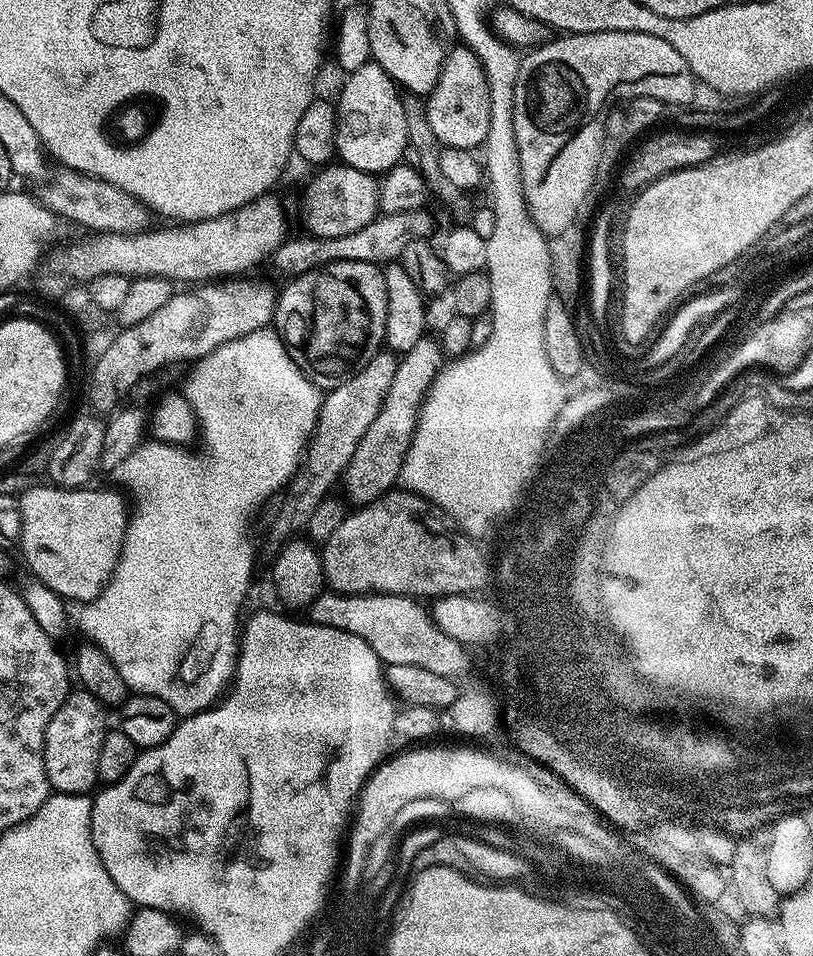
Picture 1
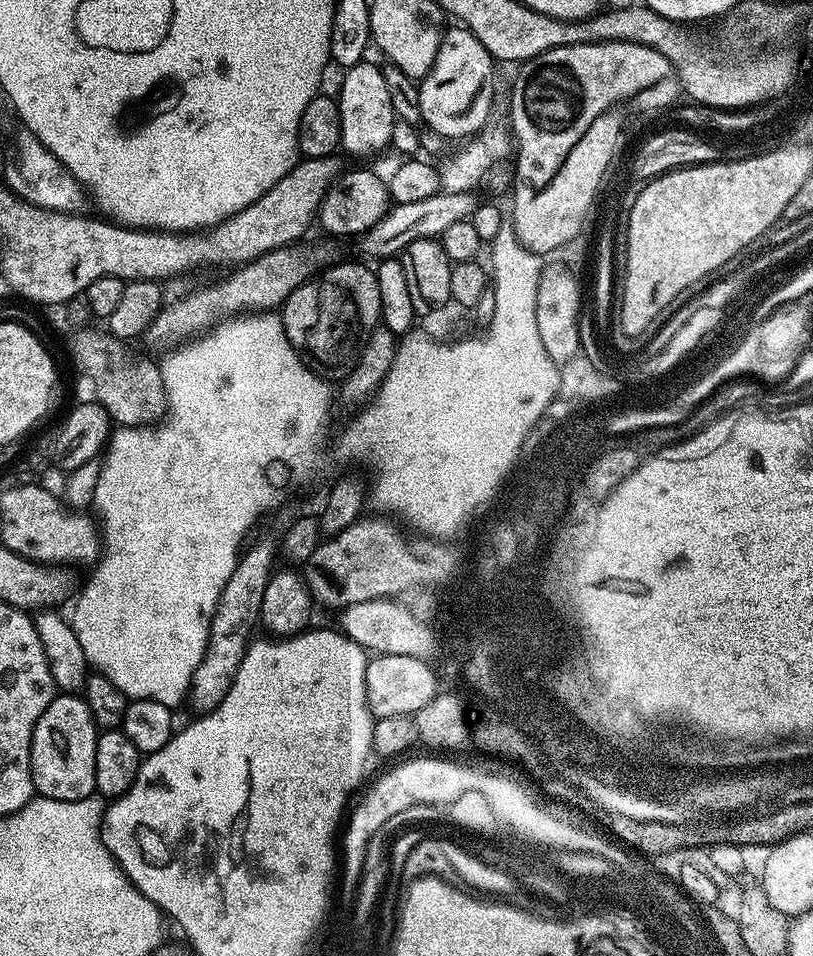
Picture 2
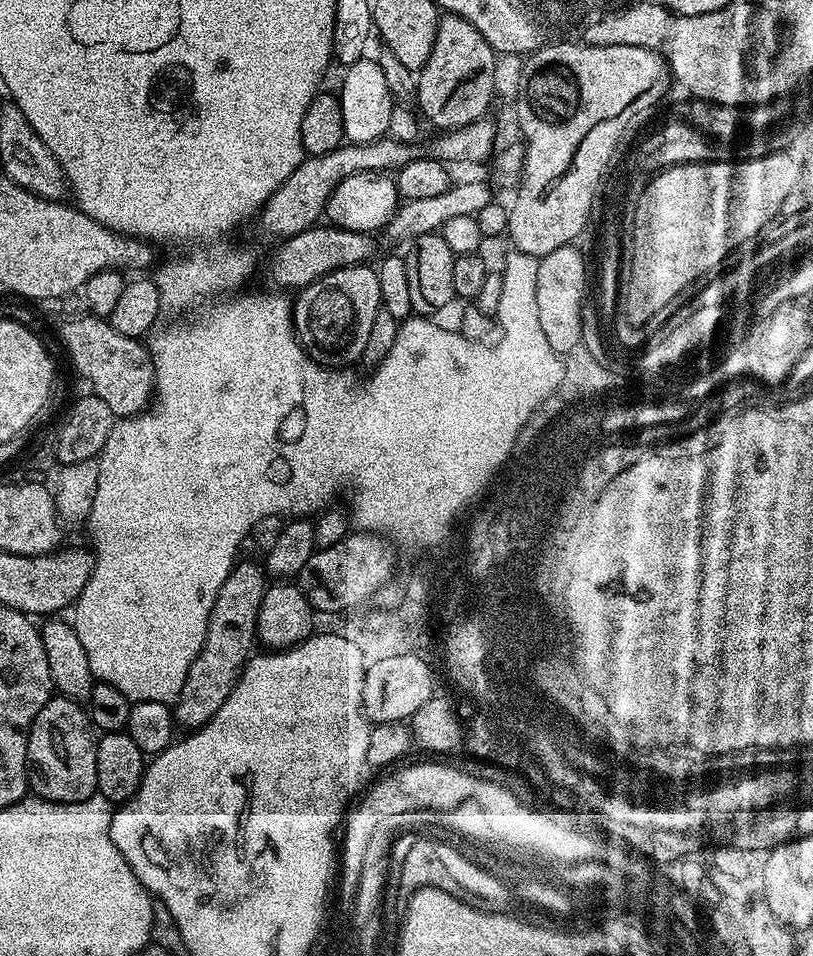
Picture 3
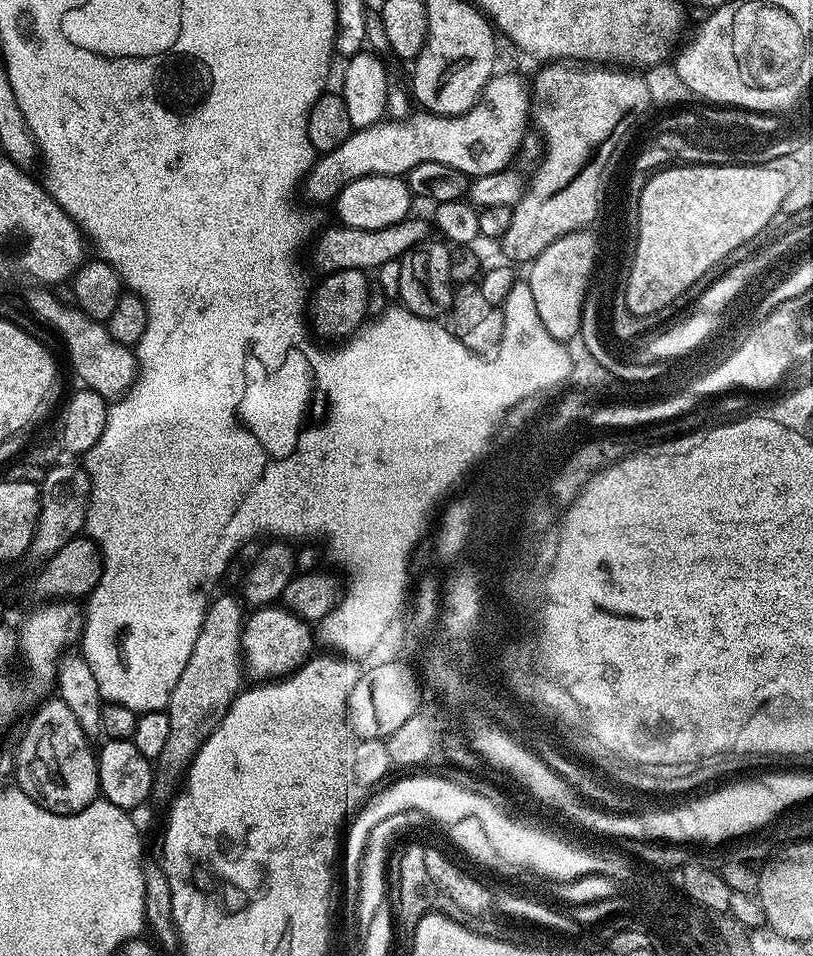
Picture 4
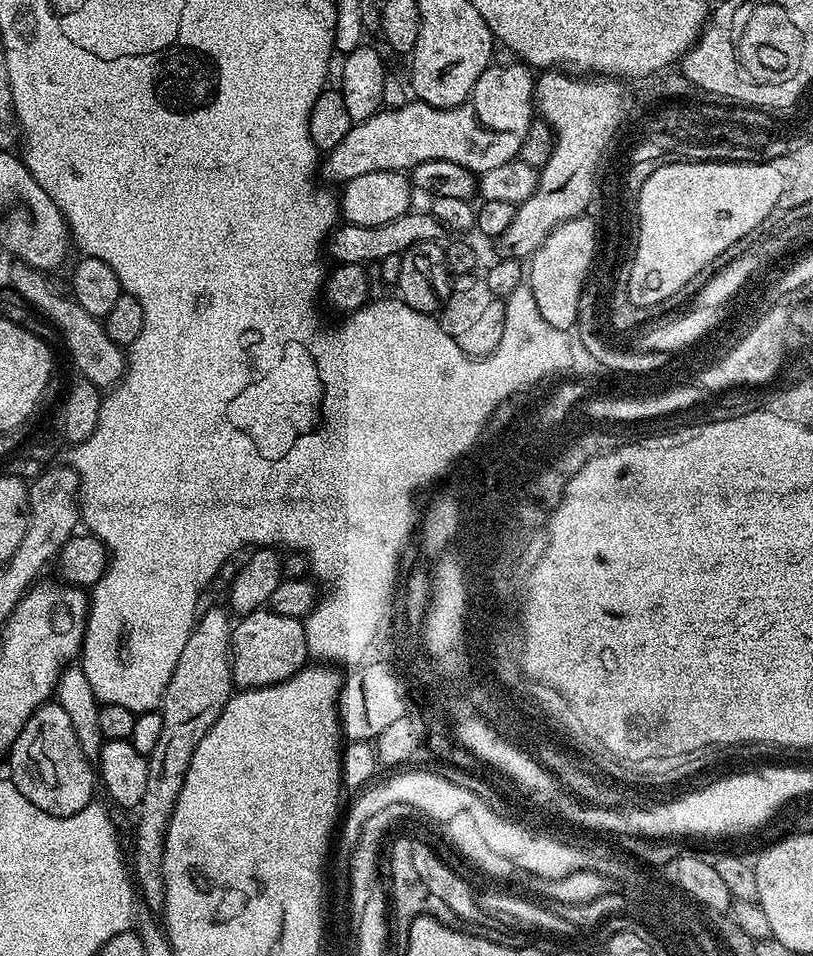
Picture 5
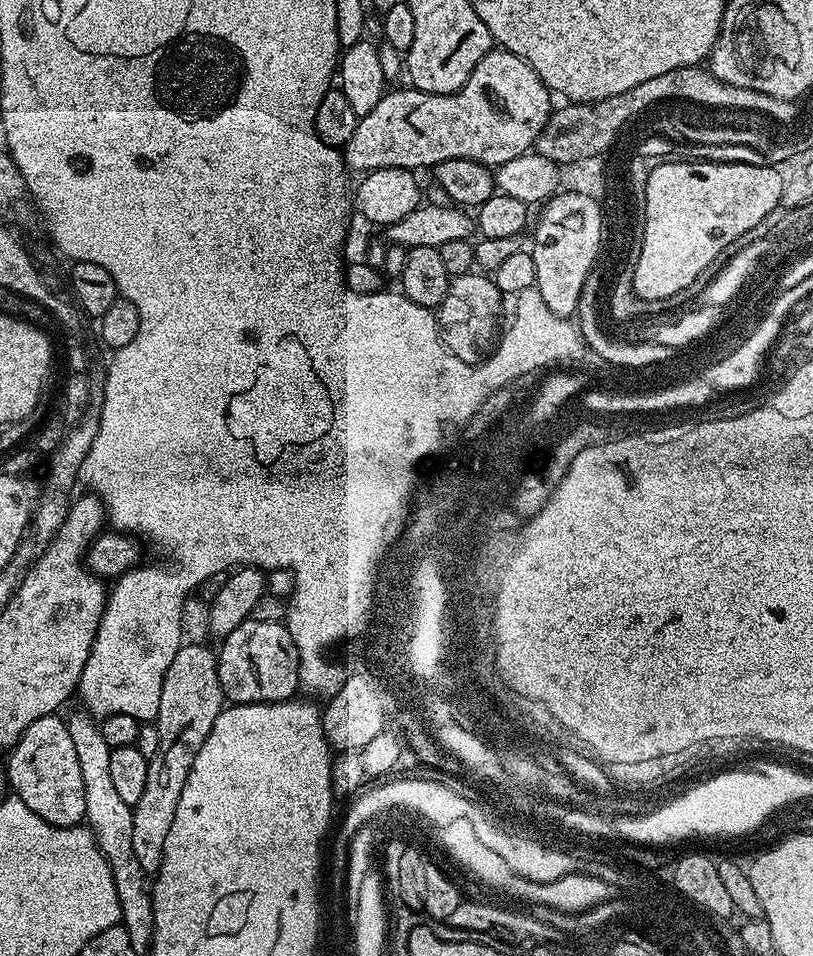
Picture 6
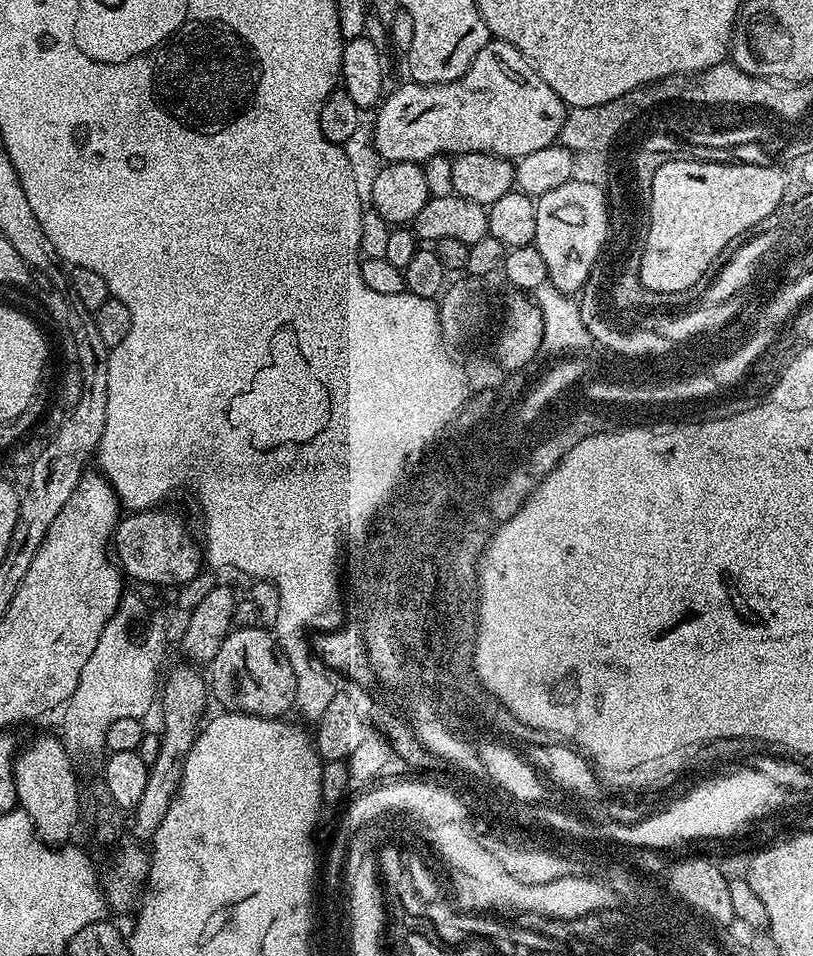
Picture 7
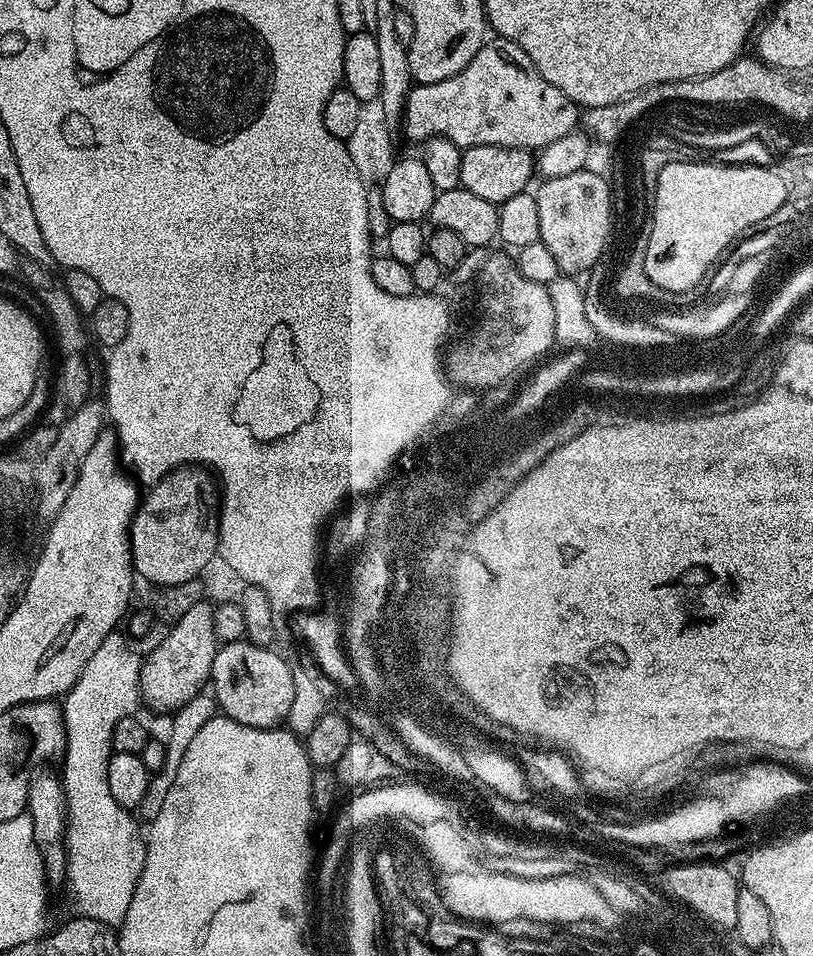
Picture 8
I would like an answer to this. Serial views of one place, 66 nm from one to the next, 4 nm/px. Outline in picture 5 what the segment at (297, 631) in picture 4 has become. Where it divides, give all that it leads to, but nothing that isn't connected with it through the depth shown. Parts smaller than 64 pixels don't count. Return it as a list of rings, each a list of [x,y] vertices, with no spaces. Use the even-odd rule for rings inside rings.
[[[269,610],[252,612],[235,621],[232,630],[232,683],[237,689],[269,688],[296,675],[309,663],[304,620]]]

